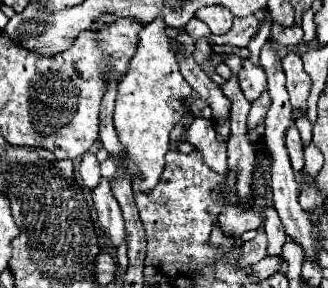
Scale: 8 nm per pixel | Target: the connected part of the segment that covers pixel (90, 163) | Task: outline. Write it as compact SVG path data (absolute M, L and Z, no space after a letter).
M93 153L83 155L83 161L81 161L81 167L79 167L79 173L81 173L83 185L85 185L89 191L93 191L93 189L99 185L99 179L101 179L101 173L99 173L99 161L95 159Z

